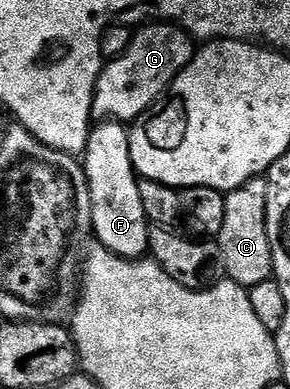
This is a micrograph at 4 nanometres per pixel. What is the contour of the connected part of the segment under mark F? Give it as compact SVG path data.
M114 120L96 121L87 137L81 161L89 188L89 226L95 229L94 241L117 256L139 260L148 253L152 223L145 216L145 204L141 204L141 179L135 173L133 156L129 152L130 139L131 135L124 123Z

